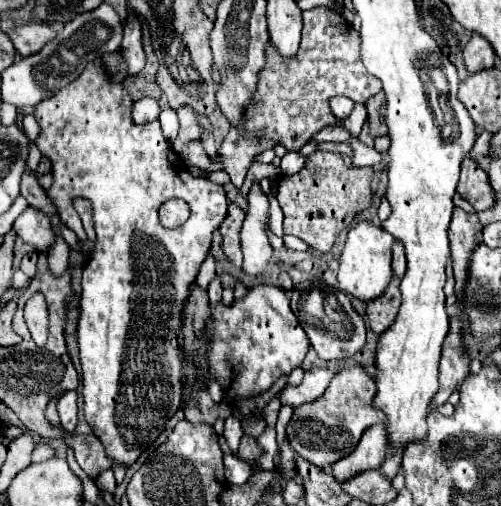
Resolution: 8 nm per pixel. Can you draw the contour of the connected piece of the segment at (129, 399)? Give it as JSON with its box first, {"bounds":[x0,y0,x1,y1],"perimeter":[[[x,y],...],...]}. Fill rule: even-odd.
{"bounds":[34,62,228,468],"perimeter":[[[88,62],[74,82],[64,86],[54,98],[36,106],[40,134],[34,140],[42,156],[52,164],[54,182],[48,190],[48,198],[56,206],[64,226],[74,230],[80,240],[86,240],[86,232],[72,202],[76,196],[82,196],[88,198],[94,208],[96,244],[84,266],[78,322],[84,418],[94,436],[104,444],[108,458],[126,468],[158,438],[180,406],[180,326],[184,300],[210,250],[212,232],[226,218],[228,206],[220,184],[190,174],[184,160],[178,158],[164,138],[160,122],[144,126],[132,122],[132,102],[132,96],[122,84],[110,82],[110,74],[102,64]],[[170,198],[182,198],[190,206],[192,222],[186,222],[176,230],[162,228],[158,222],[158,208]]]}

